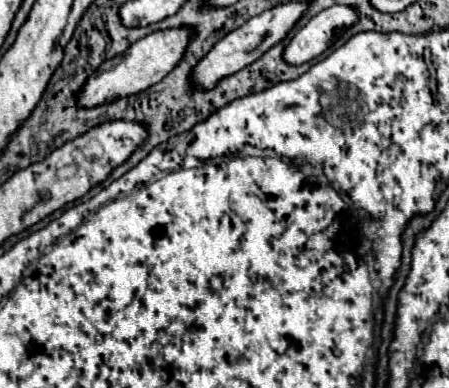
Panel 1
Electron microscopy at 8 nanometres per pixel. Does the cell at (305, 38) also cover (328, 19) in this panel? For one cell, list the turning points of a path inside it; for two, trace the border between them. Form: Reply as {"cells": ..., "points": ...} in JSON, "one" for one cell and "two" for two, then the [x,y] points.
{"cells":"one","points":[[317,30]]}

